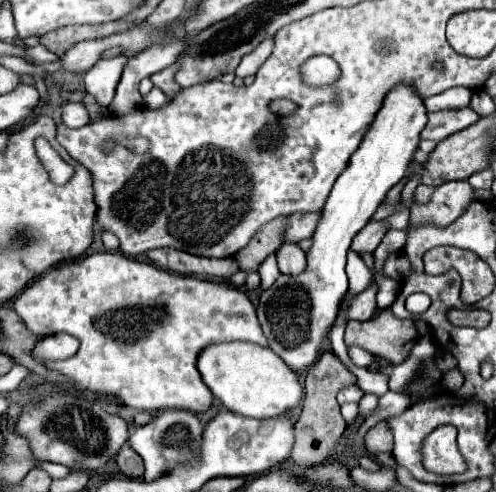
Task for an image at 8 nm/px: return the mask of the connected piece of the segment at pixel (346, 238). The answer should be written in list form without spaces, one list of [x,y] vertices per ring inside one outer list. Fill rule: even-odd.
[[[400,84],[398,88],[394,88],[386,96],[384,106],[376,114],[376,120],[366,132],[360,148],[352,154],[348,166],[338,176],[326,200],[326,206],[322,210],[322,220],[312,236],[314,244],[306,254],[308,268],[298,276],[280,274],[278,280],[266,292],[260,294],[260,304],[256,310],[258,322],[266,338],[270,340],[274,352],[290,368],[294,368],[294,372],[306,370],[316,362],[326,332],[338,316],[340,300],[348,290],[348,278],[344,266],[352,238],[368,224],[376,208],[384,202],[388,190],[408,174],[408,166],[414,158],[414,152],[418,150],[420,132],[424,126],[426,126],[424,102],[416,96],[416,92],[410,86]],[[294,286],[296,286],[296,304],[294,300],[290,300]]]

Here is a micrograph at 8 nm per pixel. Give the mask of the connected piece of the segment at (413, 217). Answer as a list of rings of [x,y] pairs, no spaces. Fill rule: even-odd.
[[[468,180],[442,184],[442,186],[438,186],[438,188],[434,190],[434,194],[432,194],[432,198],[430,198],[428,204],[412,204],[412,206],[410,206],[410,224],[408,224],[408,228],[410,228],[412,224],[432,224],[432,226],[436,226],[436,228],[446,228],[446,226],[450,226],[452,222],[456,222],[456,220],[468,210],[468,206],[470,206],[472,202],[476,202],[476,200],[480,200],[480,198],[474,194],[474,188],[468,184]]]

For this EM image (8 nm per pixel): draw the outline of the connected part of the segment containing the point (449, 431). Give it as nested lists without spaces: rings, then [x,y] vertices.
[[[442,425],[431,432],[422,444],[422,466],[432,474],[458,474],[462,472],[462,456],[458,452],[457,430]]]

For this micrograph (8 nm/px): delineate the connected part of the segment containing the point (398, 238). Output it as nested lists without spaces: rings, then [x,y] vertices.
[[[404,228],[404,230],[390,230],[390,232],[384,236],[382,244],[380,244],[380,246],[376,248],[376,252],[374,252],[374,258],[376,258],[376,274],[382,274],[380,268],[382,268],[386,256],[388,256],[390,252],[402,250],[402,246],[406,244],[406,236],[408,236],[408,228]]]

